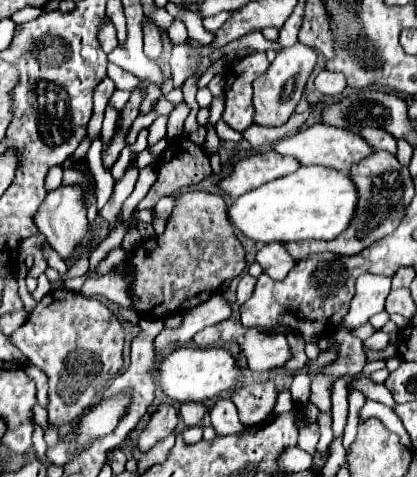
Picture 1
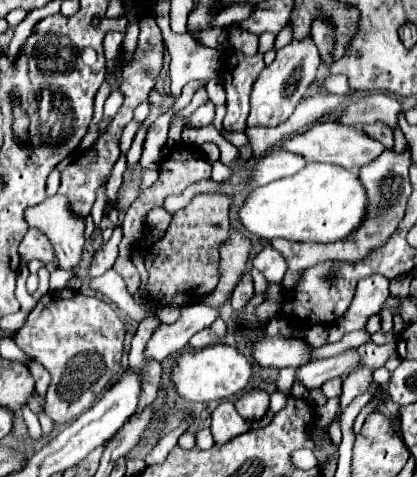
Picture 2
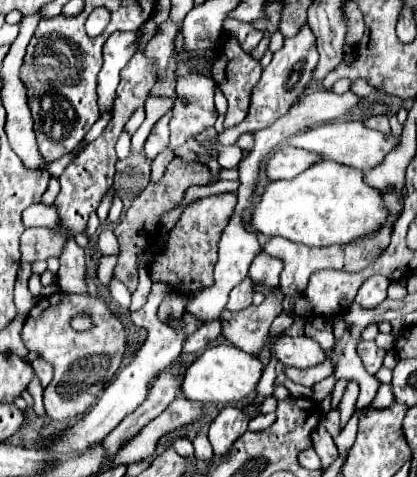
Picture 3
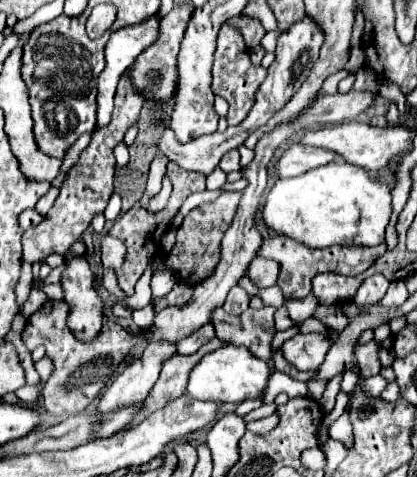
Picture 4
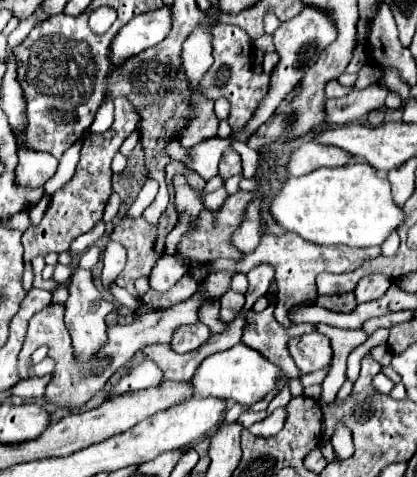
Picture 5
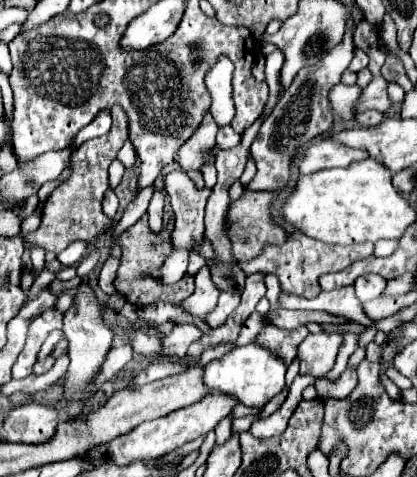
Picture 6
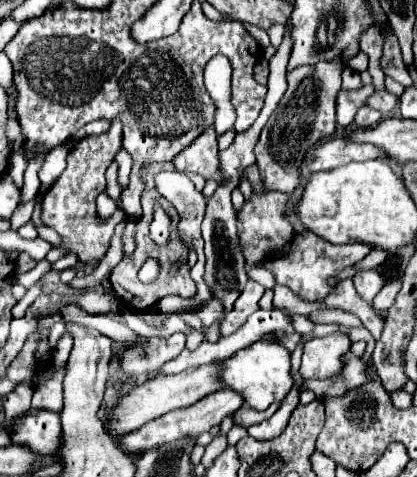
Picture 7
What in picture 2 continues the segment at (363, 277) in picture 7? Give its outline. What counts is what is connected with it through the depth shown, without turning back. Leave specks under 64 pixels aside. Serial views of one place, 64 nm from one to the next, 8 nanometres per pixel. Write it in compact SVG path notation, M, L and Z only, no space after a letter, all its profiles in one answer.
M372 274L364 280L360 280L356 288L356 296L350 304L350 308L328 330L328 342L338 342L344 334L354 330L362 330L366 320L380 312L384 300L390 296L388 290L388 278L380 274Z

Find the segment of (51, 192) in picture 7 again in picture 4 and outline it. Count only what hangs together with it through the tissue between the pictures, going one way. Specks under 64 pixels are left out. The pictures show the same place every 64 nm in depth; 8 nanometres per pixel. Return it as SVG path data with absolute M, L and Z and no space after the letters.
M122 76L116 92L116 106L112 114L112 122L108 128L100 128L92 132L90 144L84 148L80 154L80 160L76 166L70 170L68 180L62 184L60 194L52 206L52 210L46 214L46 218L34 228L34 232L28 234L28 230L23 233L22 261L35 262L43 261L50 254L64 254L78 238L80 234L90 226L92 218L96 214L102 214L108 198L112 196L112 180L114 180L114 148L124 140L124 134L128 132L130 126L138 124L138 116L142 110L144 98L138 96L132 90L132 84L126 76Z

